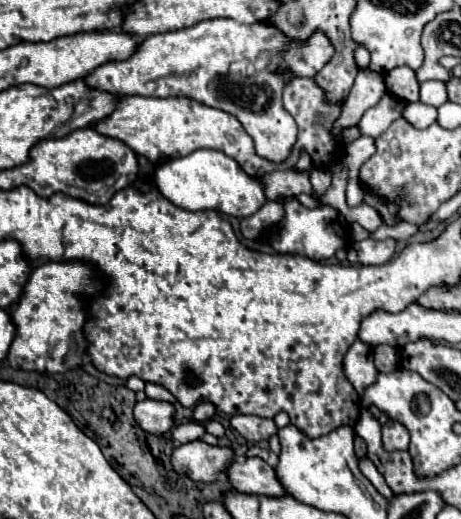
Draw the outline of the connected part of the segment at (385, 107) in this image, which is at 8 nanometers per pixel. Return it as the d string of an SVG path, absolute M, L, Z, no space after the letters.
M386 93L374 107L370 107L360 123L358 123L358 129L362 135L368 135L368 137L378 137L382 131L386 131L390 127L390 123L398 117L402 117L402 111L406 109L408 101L406 99L400 99L392 93Z

